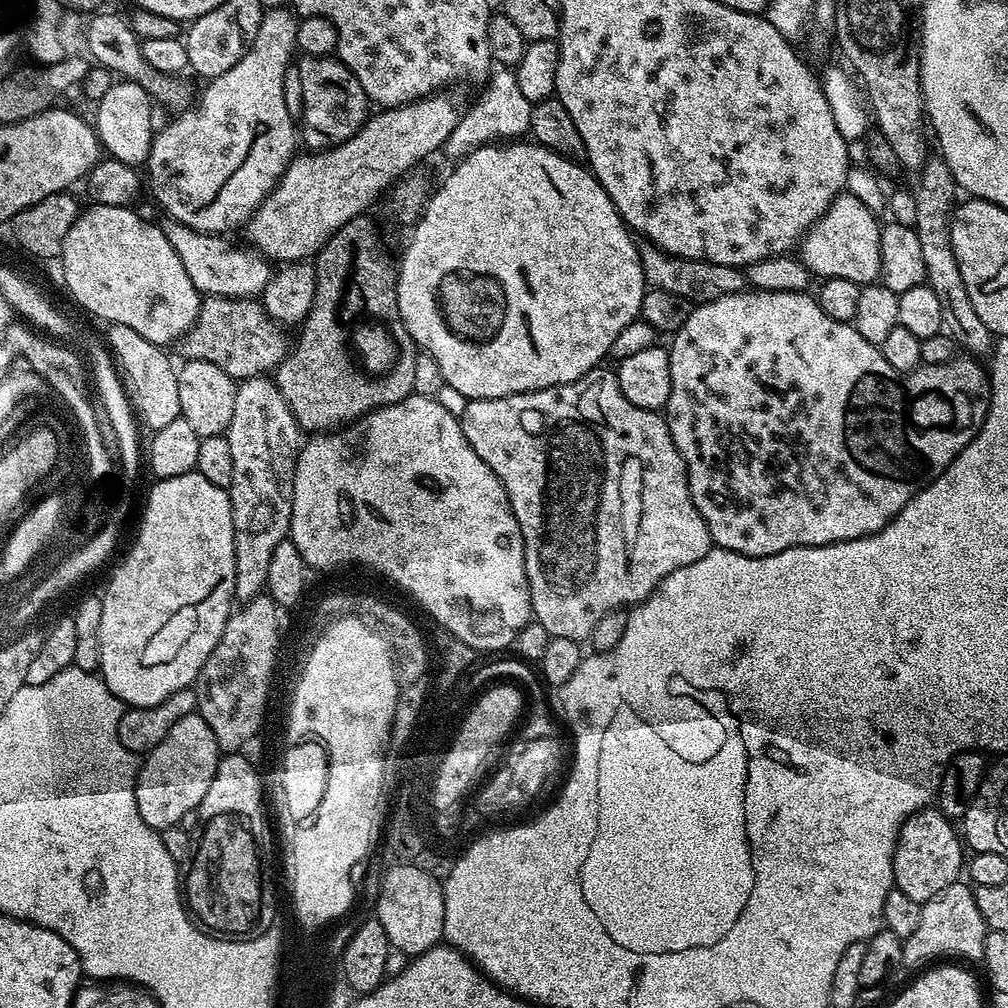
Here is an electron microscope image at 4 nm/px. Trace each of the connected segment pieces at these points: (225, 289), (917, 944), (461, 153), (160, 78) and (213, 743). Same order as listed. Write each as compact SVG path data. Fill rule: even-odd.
M171 218L165 221L162 227L166 238L170 246L174 246L174 254L178 254L197 292L204 296L238 296L241 298L256 298L263 293L274 268L261 252L243 243L242 245L231 244L228 238L220 234L199 232Z
M967 883L951 884L942 894L920 905L922 918L910 938L902 941L903 963L924 964L936 962L939 956L965 956L968 960L979 961L984 954L984 940L990 931L978 910L975 891ZM968 888L969 889L968 889ZM927 960L932 960L928 961Z
M497 69L487 81L487 84L481 89L482 94L476 102L461 115L454 130L450 132L442 149L451 162L459 162L465 158L472 149L483 147L489 142L503 138L520 138L528 132L530 126L530 114L532 113L532 103L528 98L523 97L522 90L516 78L515 71L511 69Z
M97 11L91 17L93 20L89 22L88 29L84 32L84 40L88 43L87 55L99 67L108 68L117 77L132 80L138 86L142 86L142 90L146 90L157 105L165 104L168 108L176 108L172 110L183 110L189 107L193 103L194 92L192 96L191 86L186 81L180 80L184 78L176 74L168 75L159 72L150 62L146 62L140 49L142 41L134 34L131 23L125 17L123 20L116 12L104 11Z
M199 714L181 718L170 734L143 757L136 774L136 801L142 822L157 830L175 828L188 810L199 809L210 782L214 782L222 749L214 738L214 730L206 726Z

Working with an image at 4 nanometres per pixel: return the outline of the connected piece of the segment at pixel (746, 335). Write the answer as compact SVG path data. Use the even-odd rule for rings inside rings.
M745 290L696 304L671 340L670 398L666 409L670 438L674 438L674 446L678 446L678 454L682 454L688 468L690 498L710 530L713 545L743 556L773 556L782 550L826 546L881 532L925 484L948 469L988 416L990 376L979 359L953 358L944 364L924 364L913 372L899 372L886 362L877 345L858 334L855 323L830 318L807 291Z

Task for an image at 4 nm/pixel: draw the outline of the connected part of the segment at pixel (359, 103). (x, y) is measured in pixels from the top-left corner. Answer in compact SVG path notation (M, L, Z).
M335 55L305 56L298 60L299 77L302 78L302 144L308 150L333 148L359 130L370 115L370 101L362 82Z

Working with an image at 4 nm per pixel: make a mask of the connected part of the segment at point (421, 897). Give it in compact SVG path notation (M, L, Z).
M396 868L396 872L388 875L388 884L384 884L384 896L380 899L380 910L374 914L379 920L382 930L386 930L386 938L393 949L405 952L405 957L421 956L426 950L437 947L444 940L442 934L442 905L440 904L440 888L436 888L433 880L428 880L424 872L412 872L412 868Z

